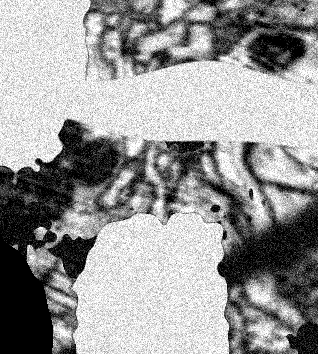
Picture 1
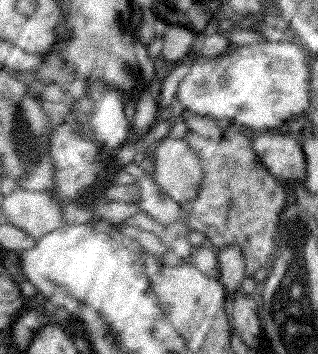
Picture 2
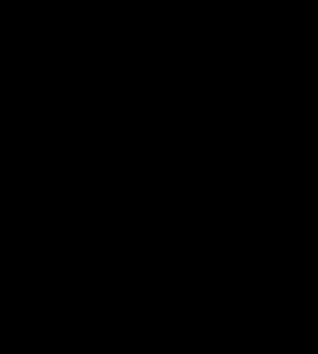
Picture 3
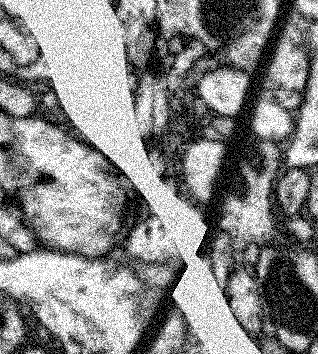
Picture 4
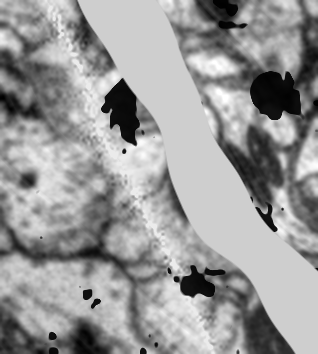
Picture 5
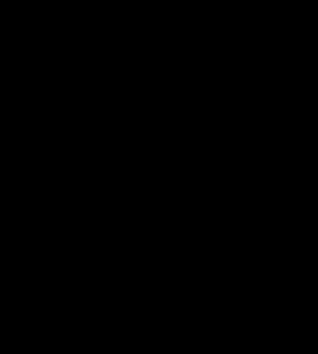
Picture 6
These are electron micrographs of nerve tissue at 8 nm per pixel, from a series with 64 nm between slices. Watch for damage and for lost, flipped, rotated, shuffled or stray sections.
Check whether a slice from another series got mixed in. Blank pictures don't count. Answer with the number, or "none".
1

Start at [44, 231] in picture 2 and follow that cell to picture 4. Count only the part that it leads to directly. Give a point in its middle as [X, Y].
[8, 222]

